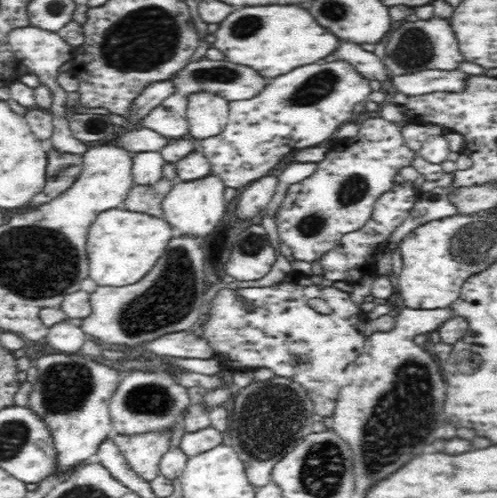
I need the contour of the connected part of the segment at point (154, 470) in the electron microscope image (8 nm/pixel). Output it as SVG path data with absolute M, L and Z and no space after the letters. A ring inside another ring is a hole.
M174 426L153 429L150 432L133 434L113 434L112 443L116 444L132 470L150 482L159 474L162 456L170 449Z

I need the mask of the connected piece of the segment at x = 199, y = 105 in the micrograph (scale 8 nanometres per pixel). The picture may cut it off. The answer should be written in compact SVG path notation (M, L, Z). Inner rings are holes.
M197 92L187 104L190 136L198 140L219 135L228 124L228 101L208 93Z

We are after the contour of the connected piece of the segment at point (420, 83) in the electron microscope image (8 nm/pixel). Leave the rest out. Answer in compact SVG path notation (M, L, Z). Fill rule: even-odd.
M418 70L392 78L393 91L408 96L420 96L431 92L462 92L472 75L456 70Z

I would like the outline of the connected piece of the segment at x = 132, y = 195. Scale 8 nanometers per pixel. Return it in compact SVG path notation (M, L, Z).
M165 178L158 180L154 185L134 184L118 208L136 214L161 217L160 202L173 185L173 182Z

